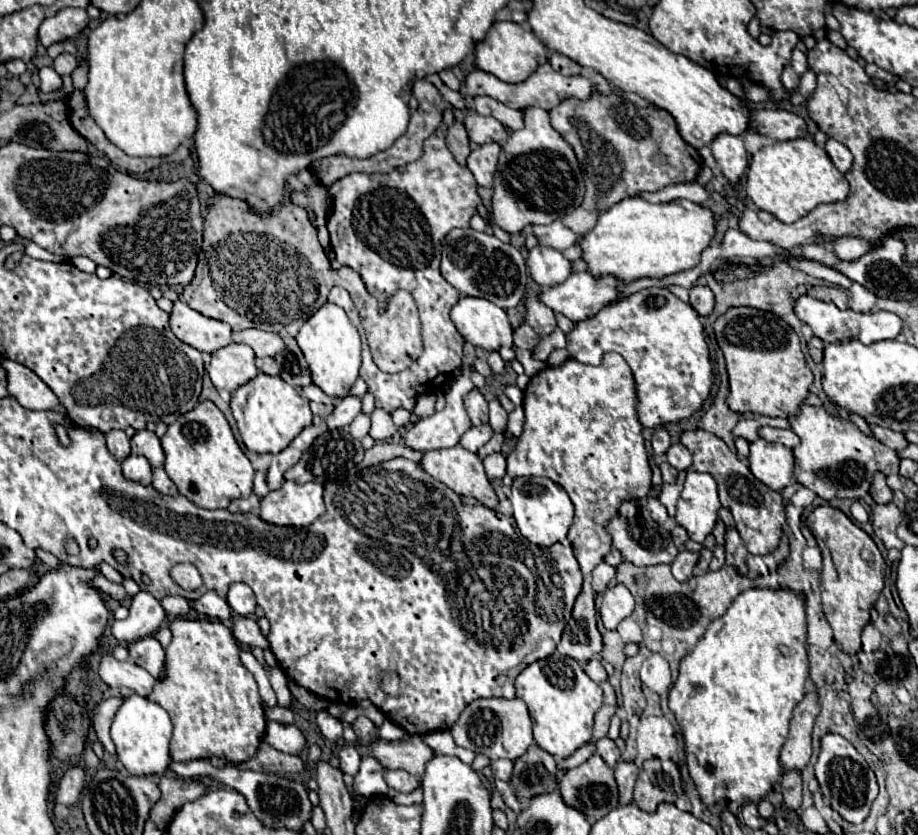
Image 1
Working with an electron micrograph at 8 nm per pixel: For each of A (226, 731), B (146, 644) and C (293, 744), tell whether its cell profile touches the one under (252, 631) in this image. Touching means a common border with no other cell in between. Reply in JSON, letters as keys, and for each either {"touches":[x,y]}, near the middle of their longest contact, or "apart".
{"A":{"touches":[235,638]},"B":"apart","C":"apart"}

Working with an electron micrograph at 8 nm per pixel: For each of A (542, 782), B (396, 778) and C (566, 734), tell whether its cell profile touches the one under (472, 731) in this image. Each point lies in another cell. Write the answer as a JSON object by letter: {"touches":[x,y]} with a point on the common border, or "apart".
{"A":{"touches":[523,753]},"B":"apart","C":{"touches":[529,714]}}

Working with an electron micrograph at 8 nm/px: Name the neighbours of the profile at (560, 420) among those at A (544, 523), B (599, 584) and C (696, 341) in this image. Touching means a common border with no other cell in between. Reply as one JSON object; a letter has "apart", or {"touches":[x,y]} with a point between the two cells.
{"A":{"touches":[564,491]},"B":{"touches":[591,578]},"C":{"touches":[633,380]}}

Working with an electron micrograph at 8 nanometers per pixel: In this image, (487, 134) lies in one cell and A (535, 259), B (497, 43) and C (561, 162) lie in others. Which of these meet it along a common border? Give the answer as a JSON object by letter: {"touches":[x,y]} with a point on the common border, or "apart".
{"A":"apart","B":"apart","C":{"touches":[507,138]}}

